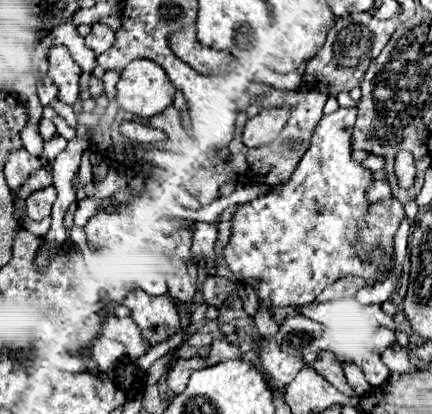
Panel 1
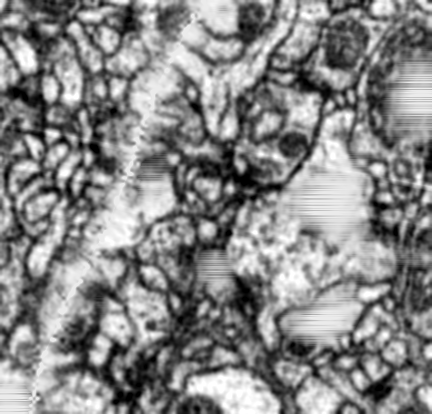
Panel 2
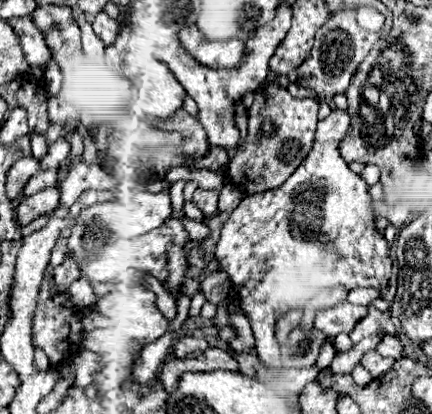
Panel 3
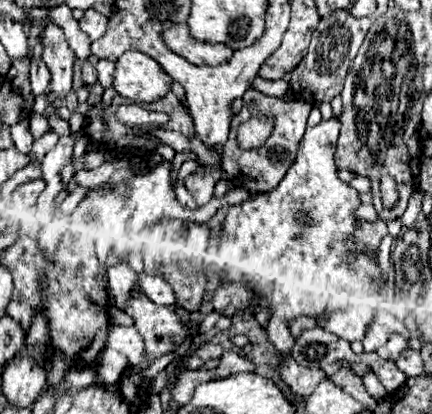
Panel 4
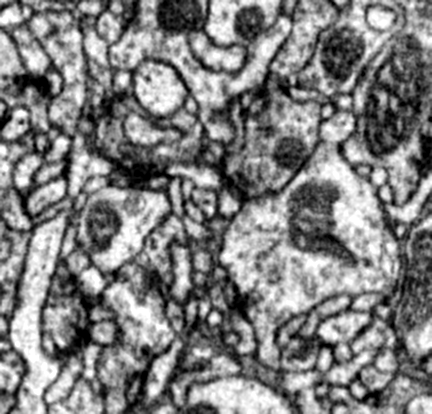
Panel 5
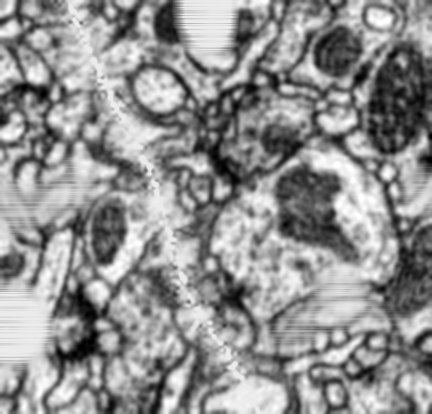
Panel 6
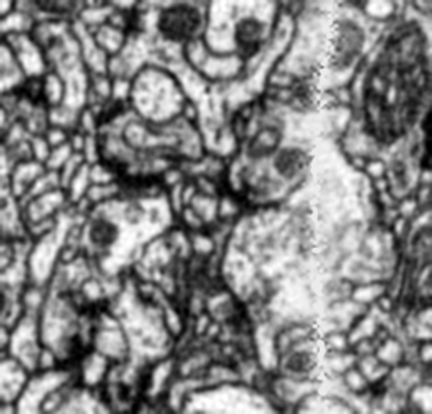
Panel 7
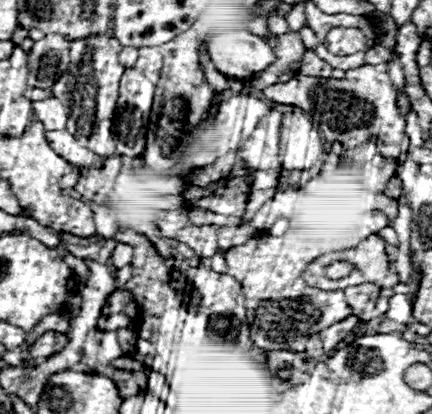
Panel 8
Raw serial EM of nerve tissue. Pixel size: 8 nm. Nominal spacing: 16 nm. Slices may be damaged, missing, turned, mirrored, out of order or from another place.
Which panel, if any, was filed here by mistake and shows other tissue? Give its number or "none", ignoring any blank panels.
8

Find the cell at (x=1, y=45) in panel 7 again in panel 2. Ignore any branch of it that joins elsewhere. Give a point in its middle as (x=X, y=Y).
(x=3, y=77)

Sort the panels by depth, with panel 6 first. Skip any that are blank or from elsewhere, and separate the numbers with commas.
6, 5, 3, 7, 2, 4, 1

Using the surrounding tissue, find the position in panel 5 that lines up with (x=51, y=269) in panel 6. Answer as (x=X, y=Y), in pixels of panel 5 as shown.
(x=39, y=255)

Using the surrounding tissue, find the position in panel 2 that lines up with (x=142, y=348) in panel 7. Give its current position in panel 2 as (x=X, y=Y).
(x=145, y=330)

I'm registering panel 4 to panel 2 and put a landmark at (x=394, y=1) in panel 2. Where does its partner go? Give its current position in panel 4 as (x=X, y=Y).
(x=376, y=0)

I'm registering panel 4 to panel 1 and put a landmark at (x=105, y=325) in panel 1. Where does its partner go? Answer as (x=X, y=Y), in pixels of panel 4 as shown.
(x=112, y=335)

